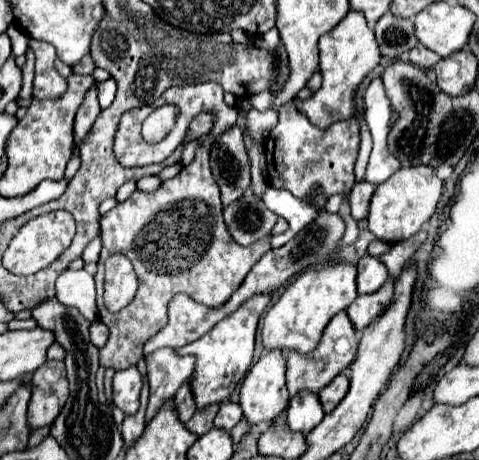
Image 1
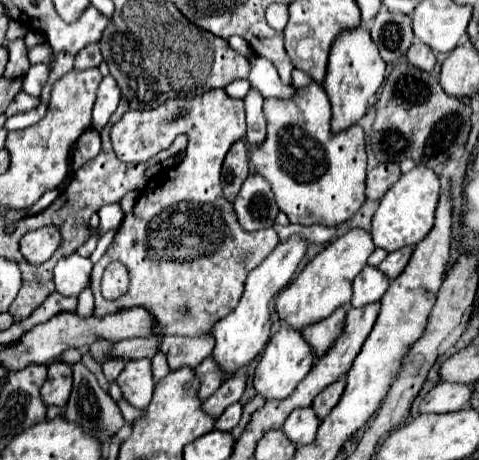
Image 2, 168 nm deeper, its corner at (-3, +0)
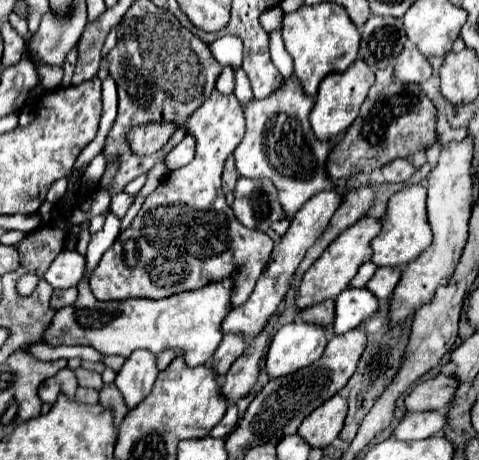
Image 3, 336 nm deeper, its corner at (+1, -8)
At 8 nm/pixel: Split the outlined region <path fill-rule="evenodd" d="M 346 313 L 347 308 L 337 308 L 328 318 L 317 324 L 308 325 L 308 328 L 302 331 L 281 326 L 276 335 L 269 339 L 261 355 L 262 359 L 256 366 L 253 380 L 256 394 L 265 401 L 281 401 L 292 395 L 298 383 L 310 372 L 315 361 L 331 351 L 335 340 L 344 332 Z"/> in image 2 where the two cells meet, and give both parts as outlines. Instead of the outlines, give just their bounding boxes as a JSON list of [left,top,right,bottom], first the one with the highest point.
[[301,307,347,359],[253,326,317,401]]

